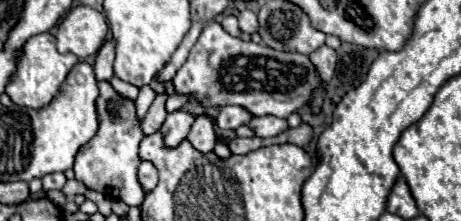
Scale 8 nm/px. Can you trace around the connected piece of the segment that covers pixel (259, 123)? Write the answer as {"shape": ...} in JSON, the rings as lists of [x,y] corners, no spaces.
{"shape":[[[260,116],[260,118],[252,118],[250,128],[256,132],[256,136],[266,138],[266,136],[278,136],[280,132],[288,130],[288,122],[276,116]]]}

